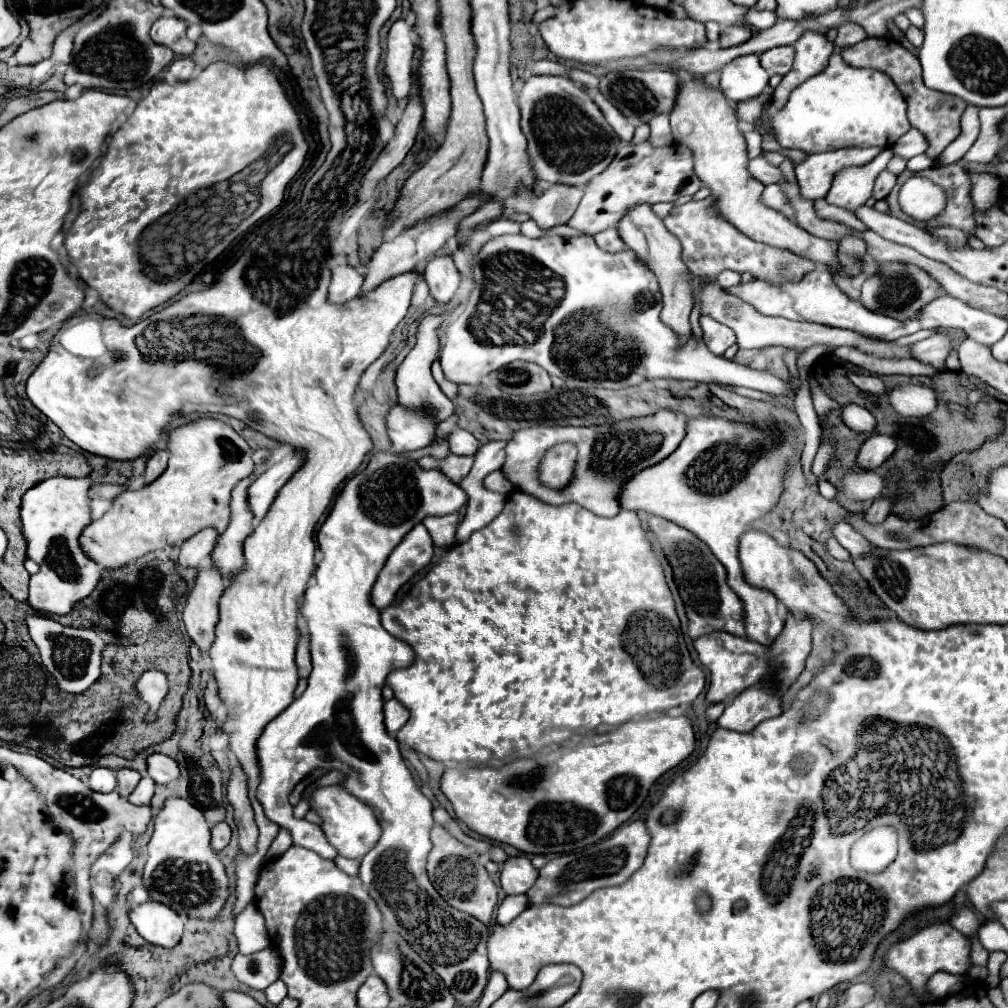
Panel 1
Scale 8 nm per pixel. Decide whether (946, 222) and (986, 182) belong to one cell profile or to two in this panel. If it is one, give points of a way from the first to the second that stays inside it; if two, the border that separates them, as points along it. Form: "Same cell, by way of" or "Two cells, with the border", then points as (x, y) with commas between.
Two cells, with the border (965, 169), (968, 176), (970, 176), (970, 180), (972, 182), (971, 197), (973, 200), (973, 209), (975, 210), (975, 212)

